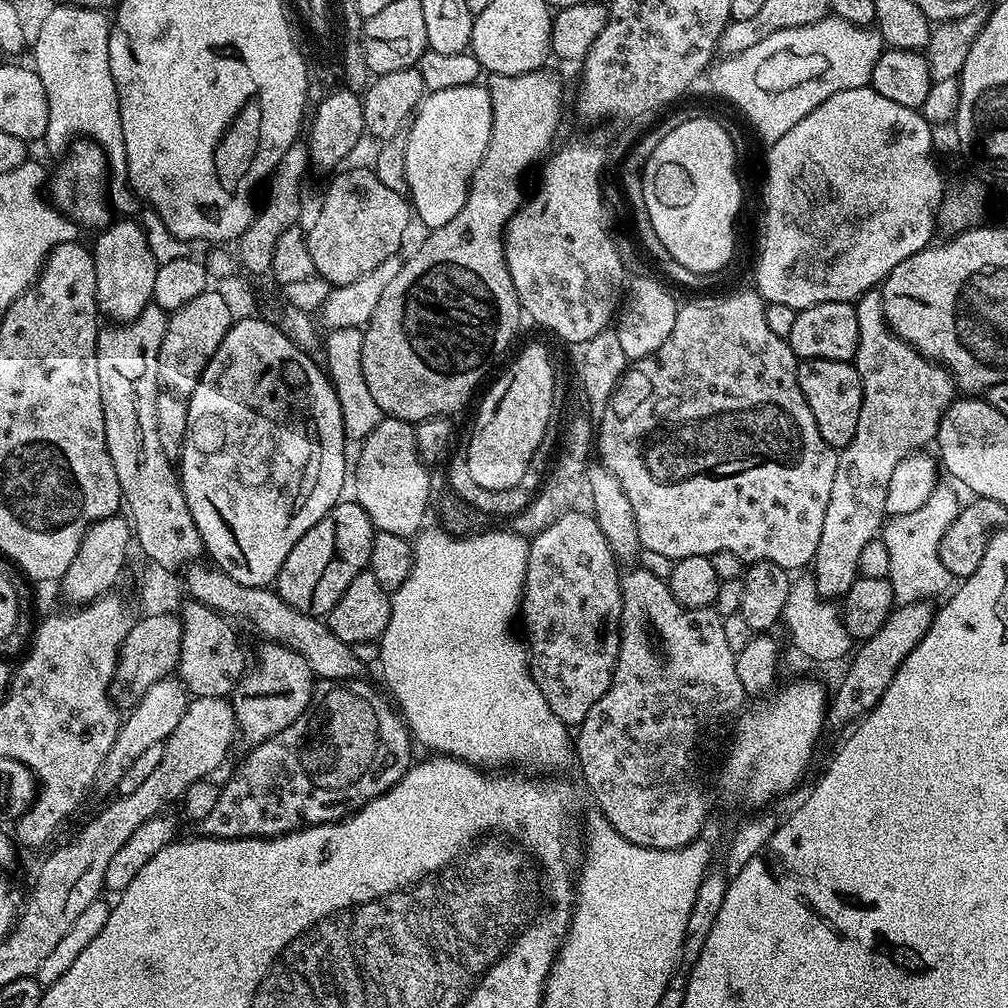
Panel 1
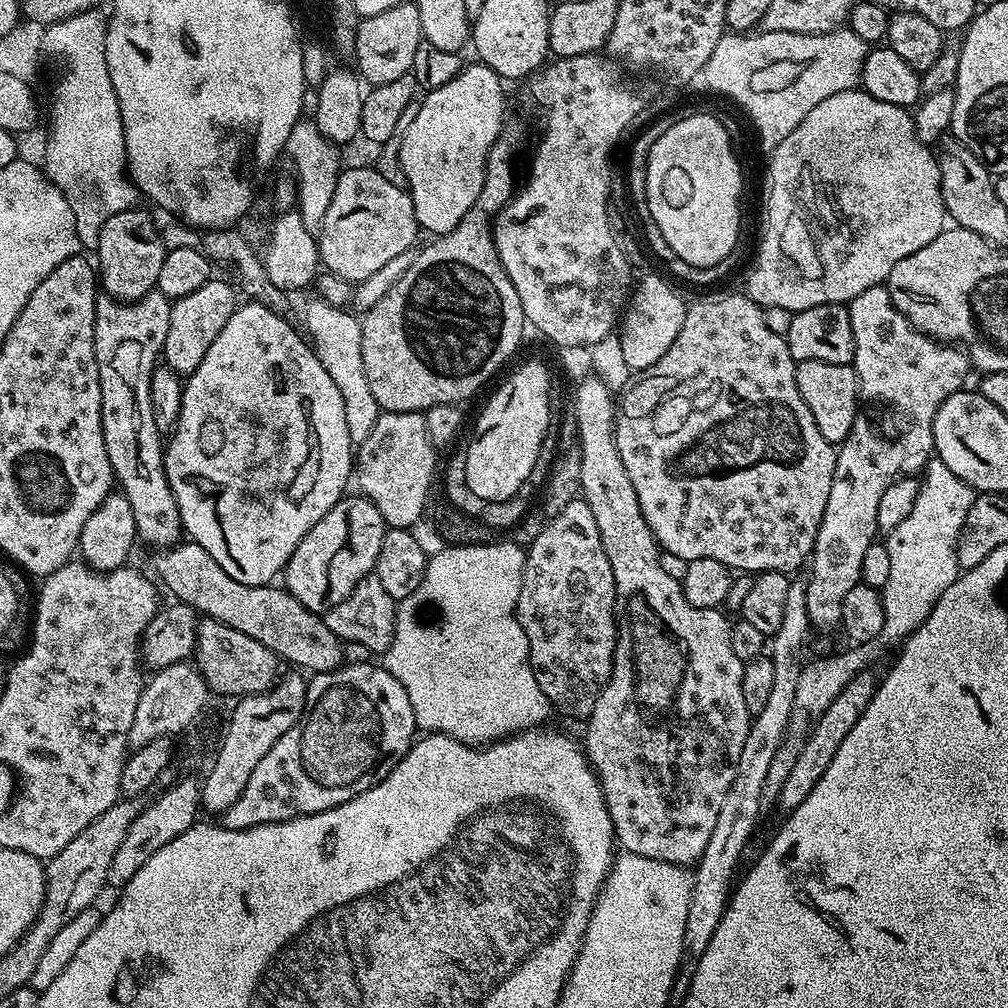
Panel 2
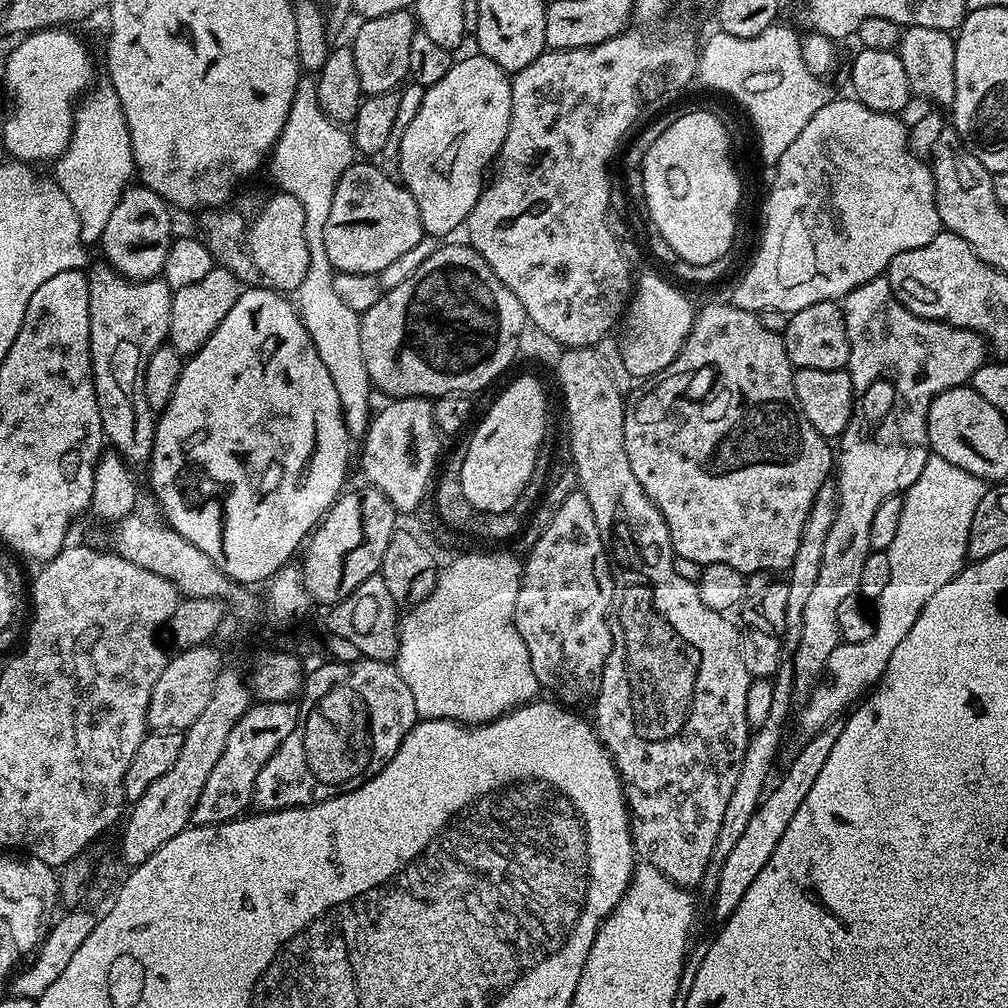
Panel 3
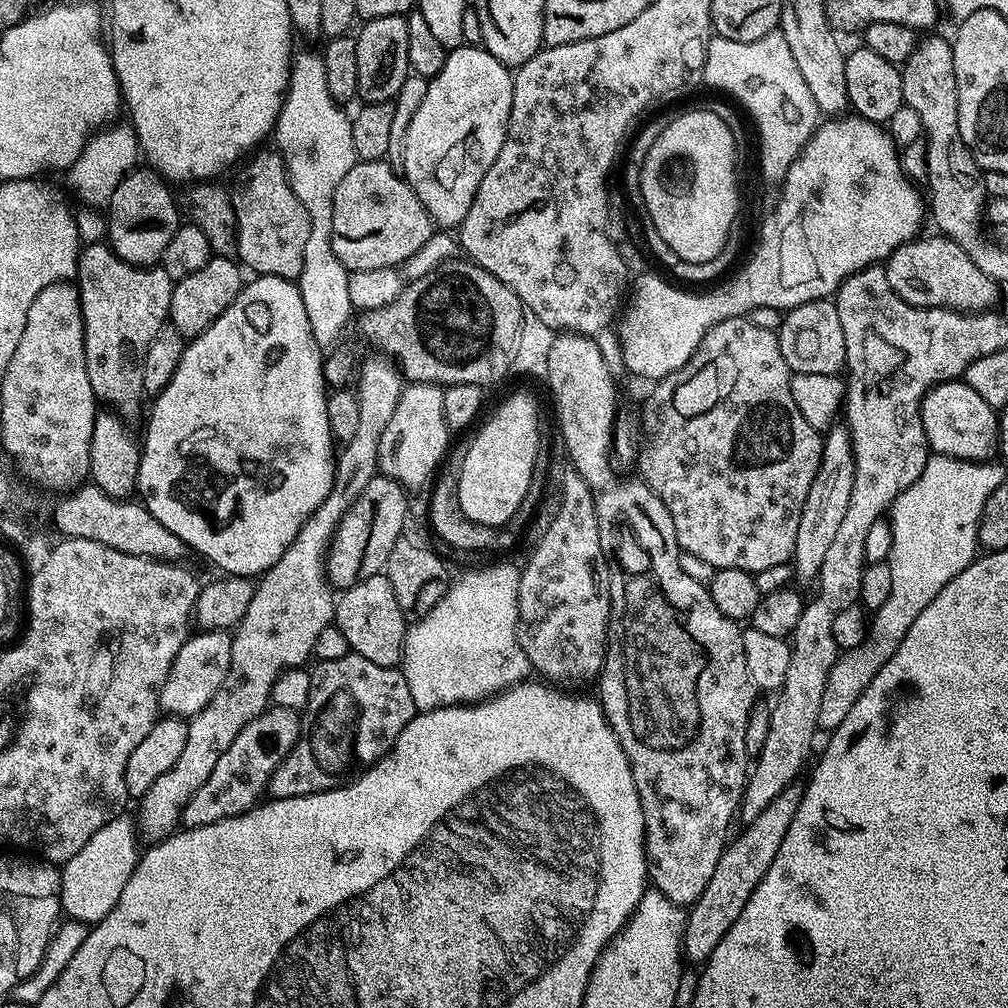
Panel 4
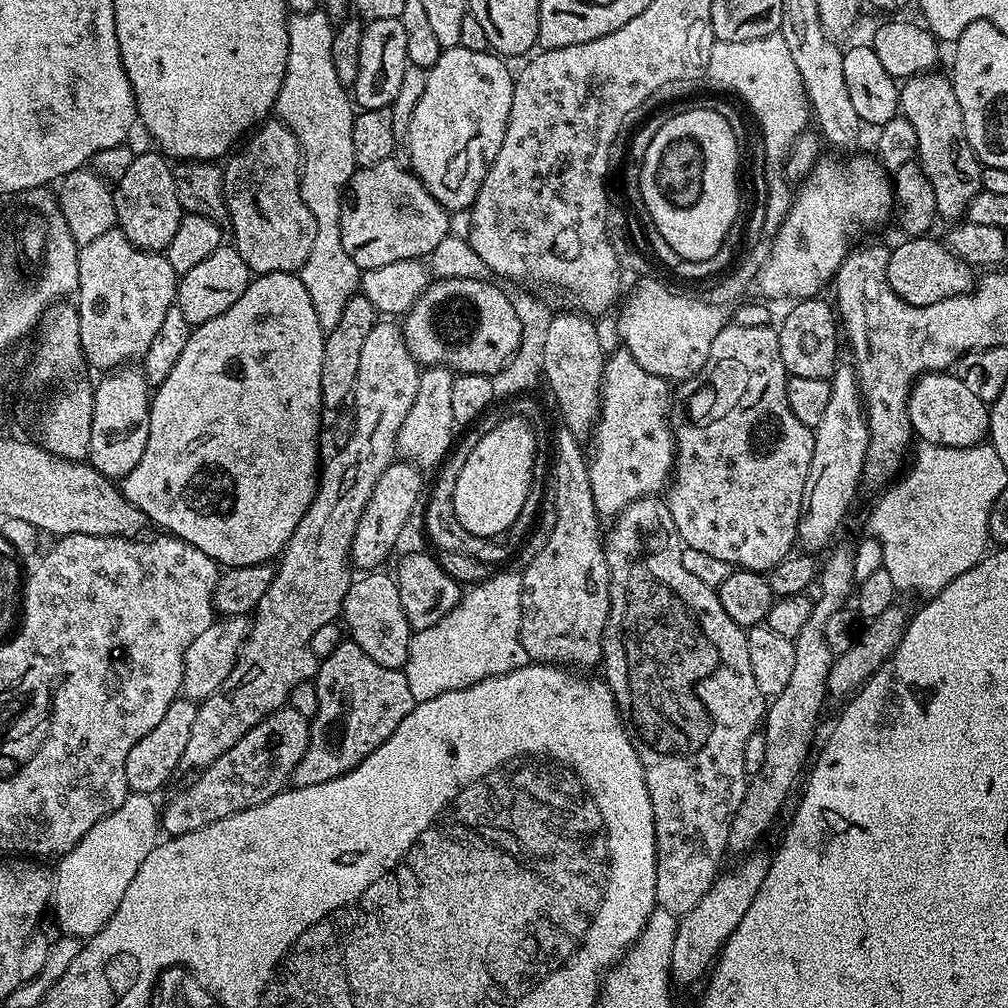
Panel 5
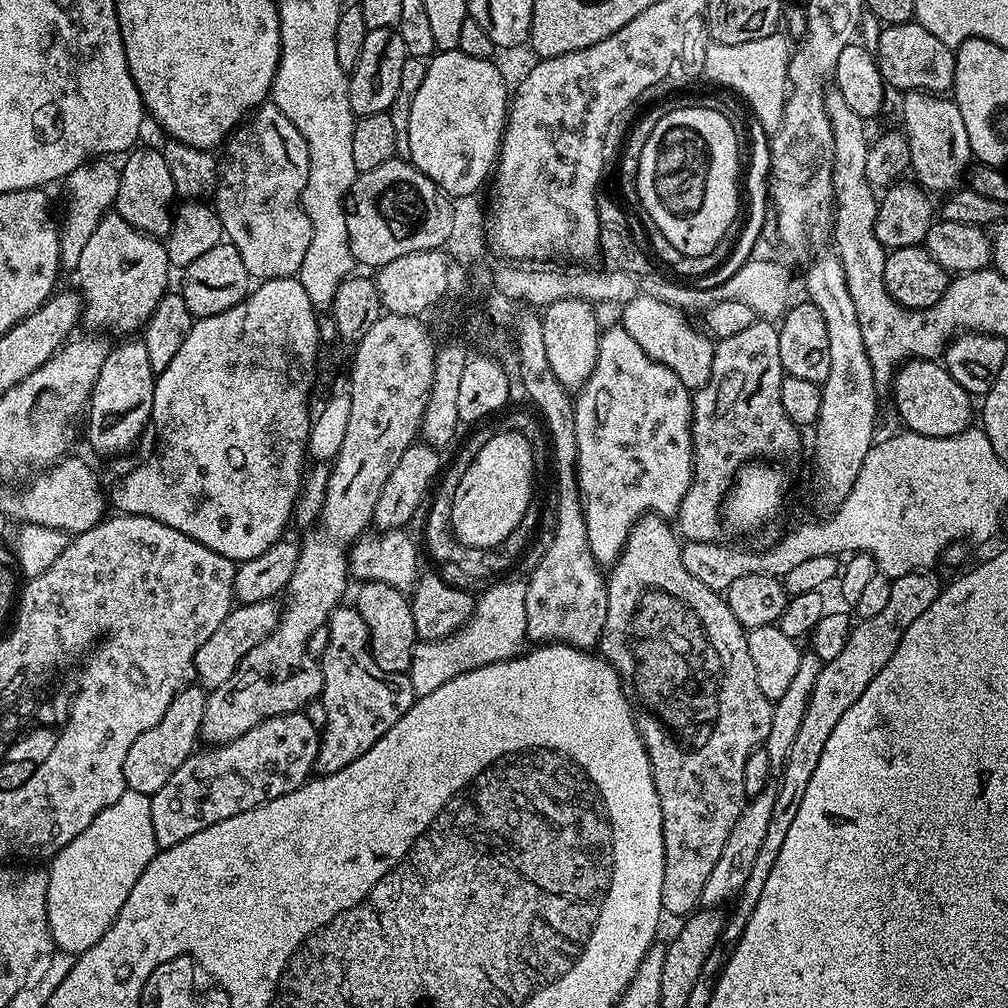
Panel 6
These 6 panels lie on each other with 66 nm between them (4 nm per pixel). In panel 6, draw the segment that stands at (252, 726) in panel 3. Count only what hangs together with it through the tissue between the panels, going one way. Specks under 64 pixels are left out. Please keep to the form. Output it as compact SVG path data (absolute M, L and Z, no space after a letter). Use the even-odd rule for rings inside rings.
M291 712L285 716L266 718L254 730L246 730L238 738L228 744L217 744L193 752L174 774L170 774L166 786L153 794L150 802L150 818L154 821L154 838L157 849L169 848L178 842L186 842L190 834L198 834L198 830L206 830L206 826L214 826L214 822L222 822L226 818L234 818L234 814L242 814L246 810L254 810L254 806L270 802L274 798L282 798L282 794L290 794L308 783L313 775L321 733L310 722L303 712Z

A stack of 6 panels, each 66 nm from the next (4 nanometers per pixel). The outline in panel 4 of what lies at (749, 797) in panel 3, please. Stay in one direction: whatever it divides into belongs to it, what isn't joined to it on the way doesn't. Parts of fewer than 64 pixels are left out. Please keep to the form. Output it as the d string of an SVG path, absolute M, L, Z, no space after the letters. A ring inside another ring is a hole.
M833 426L823 433L822 439L824 449L818 474L810 482L810 494L806 494L806 506L802 506L802 518L798 518L798 534L790 561L795 581L802 584L813 583L819 577L822 561L846 514L846 506L850 506L850 490L854 486L854 450L847 427Z

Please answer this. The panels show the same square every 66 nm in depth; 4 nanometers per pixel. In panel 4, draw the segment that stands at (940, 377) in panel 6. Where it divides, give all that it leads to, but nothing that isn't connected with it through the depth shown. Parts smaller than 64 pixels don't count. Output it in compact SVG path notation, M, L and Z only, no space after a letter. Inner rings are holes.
M963 379L945 380L944 383L929 388L920 403L920 417L922 426L926 430L928 447L937 456L953 456L959 460L988 462L997 455L1000 443L1000 421L997 409L991 408L975 390L970 390L970 386L965 384Z

